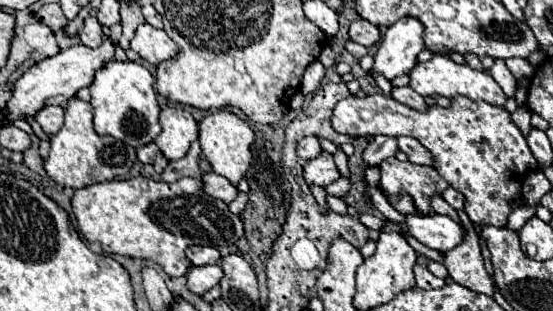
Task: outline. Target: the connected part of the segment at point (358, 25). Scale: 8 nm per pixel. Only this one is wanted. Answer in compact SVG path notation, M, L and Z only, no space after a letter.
M357 19L349 25L349 39L363 47L371 47L381 39L381 35L373 23L367 23L365 19Z

